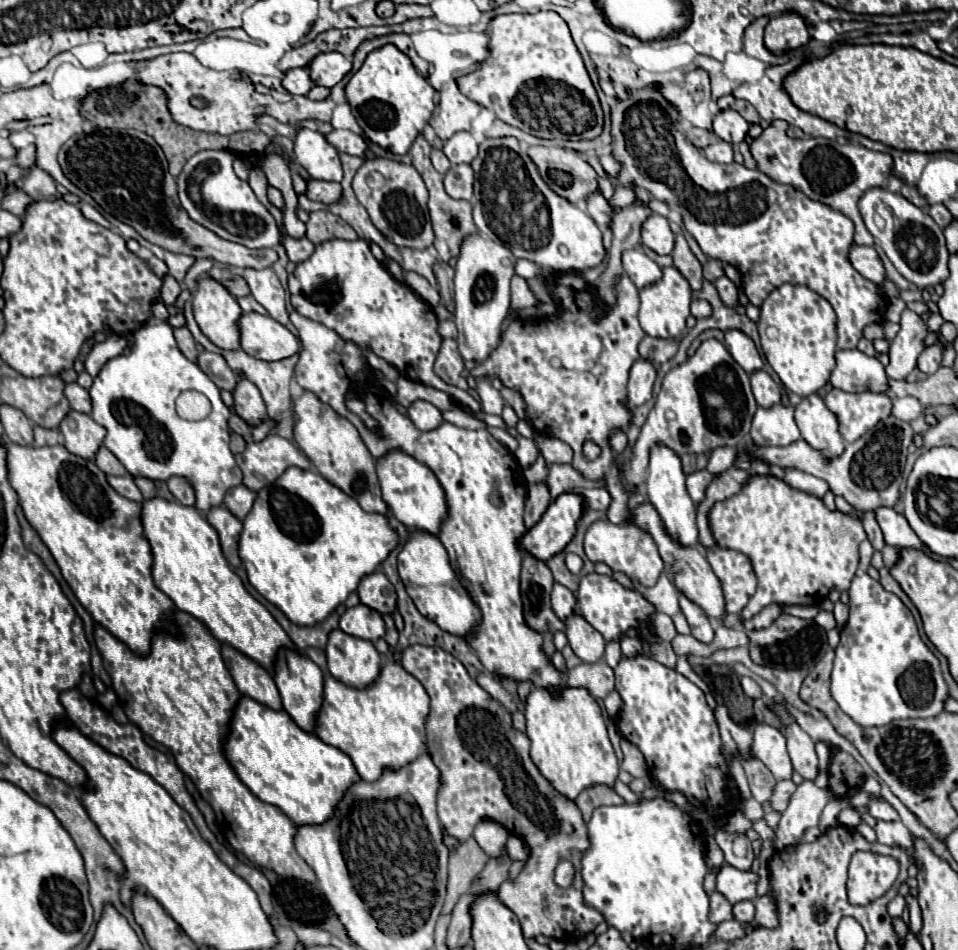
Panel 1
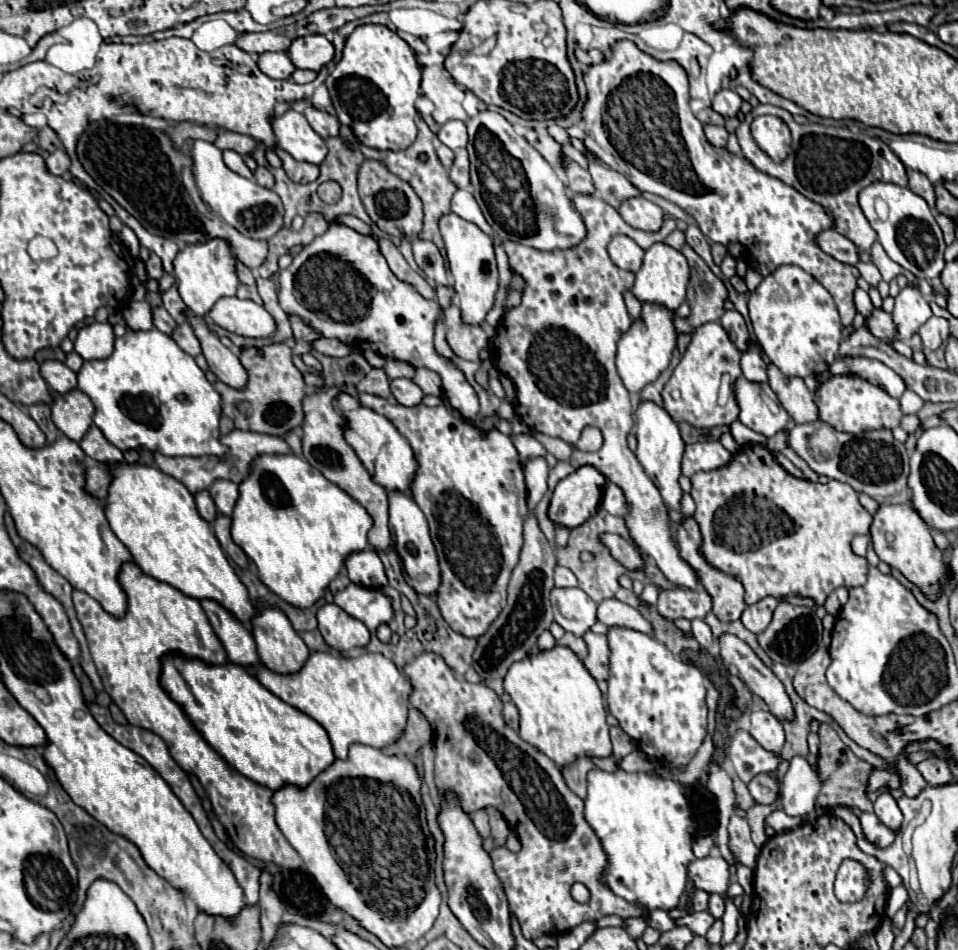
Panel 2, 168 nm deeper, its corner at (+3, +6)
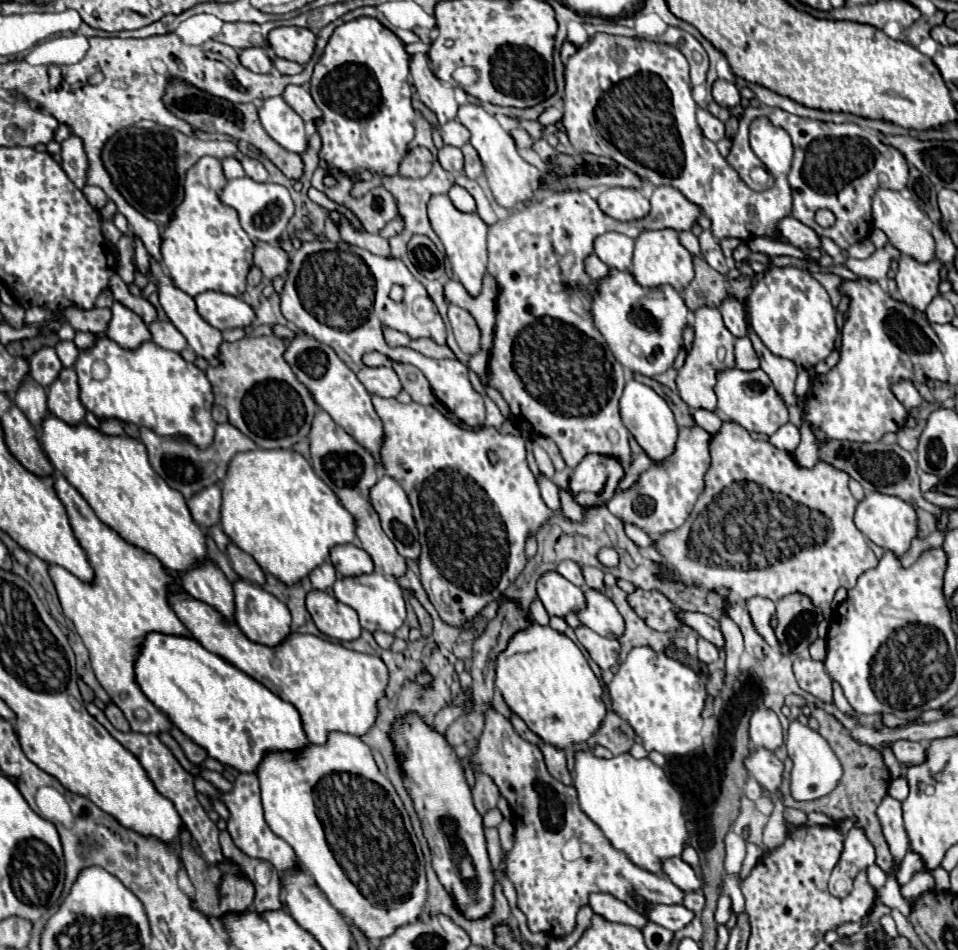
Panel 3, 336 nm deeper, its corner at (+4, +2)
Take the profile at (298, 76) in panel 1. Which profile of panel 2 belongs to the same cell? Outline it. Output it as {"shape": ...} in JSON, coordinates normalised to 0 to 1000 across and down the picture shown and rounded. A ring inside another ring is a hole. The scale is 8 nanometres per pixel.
{"shape":[[[297,55],[272,57],[268,61],[268,67],[275,78],[279,78],[281,82],[289,82],[289,84],[302,84],[304,78],[308,76],[308,69]]]}

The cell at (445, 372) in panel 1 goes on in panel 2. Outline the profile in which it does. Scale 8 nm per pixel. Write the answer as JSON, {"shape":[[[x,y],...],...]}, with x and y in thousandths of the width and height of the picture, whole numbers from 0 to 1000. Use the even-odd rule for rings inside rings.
{"shape":[[[469,322],[462,326],[465,343],[467,343],[467,362],[469,366],[483,379],[500,379],[500,368],[506,366],[517,352],[517,345],[506,343],[485,343],[481,339],[481,328],[477,322]]]}

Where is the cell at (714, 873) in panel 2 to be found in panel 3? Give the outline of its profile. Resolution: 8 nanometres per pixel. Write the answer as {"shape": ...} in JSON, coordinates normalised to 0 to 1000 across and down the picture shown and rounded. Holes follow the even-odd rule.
{"shape":[[[712,903],[691,905],[691,918],[699,928],[704,928],[714,939],[724,939],[733,935],[733,924],[729,924],[722,912],[718,912]]]}

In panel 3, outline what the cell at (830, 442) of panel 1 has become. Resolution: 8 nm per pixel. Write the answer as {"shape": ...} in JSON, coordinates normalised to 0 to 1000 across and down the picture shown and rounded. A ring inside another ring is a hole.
{"shape":[[[781,343],[781,356],[785,358],[787,368],[789,368],[791,375],[793,375],[793,387],[806,398],[806,402],[808,402],[810,411],[814,411],[818,423],[820,423],[823,427],[833,425],[833,419],[829,417],[829,400],[831,400],[831,392],[833,392],[831,383],[829,383],[827,379],[823,379],[823,377],[814,377],[814,375],[810,375],[810,373],[806,373],[806,371],[795,362],[795,358],[787,352],[787,347],[785,347],[783,343]]]}

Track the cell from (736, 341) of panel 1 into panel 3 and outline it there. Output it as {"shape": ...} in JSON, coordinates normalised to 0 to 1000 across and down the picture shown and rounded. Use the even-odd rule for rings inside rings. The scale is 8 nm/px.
{"shape":[[[760,312],[752,320],[752,328],[756,333],[756,341],[766,354],[777,354],[779,352],[779,337],[777,337],[777,324],[775,318],[768,312]]]}

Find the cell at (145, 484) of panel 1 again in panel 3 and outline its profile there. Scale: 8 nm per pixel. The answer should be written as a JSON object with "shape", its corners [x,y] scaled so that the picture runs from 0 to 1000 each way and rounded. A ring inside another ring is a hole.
{"shape":[[[110,441],[104,444],[104,452],[116,459],[130,458],[127,445],[122,441]]]}

